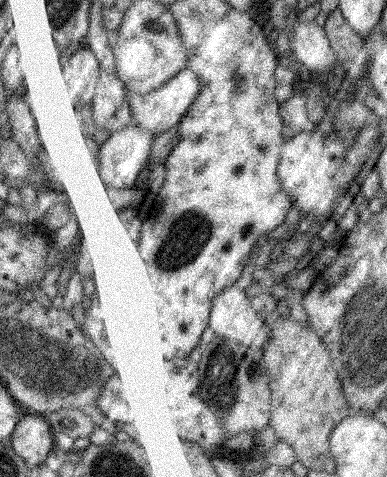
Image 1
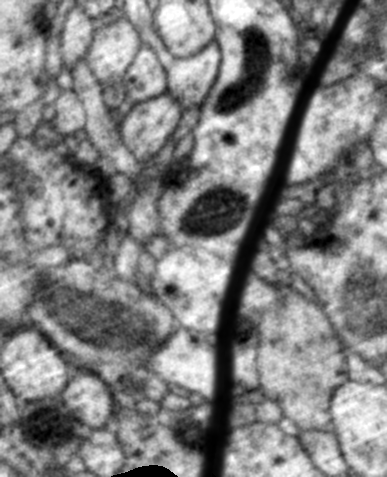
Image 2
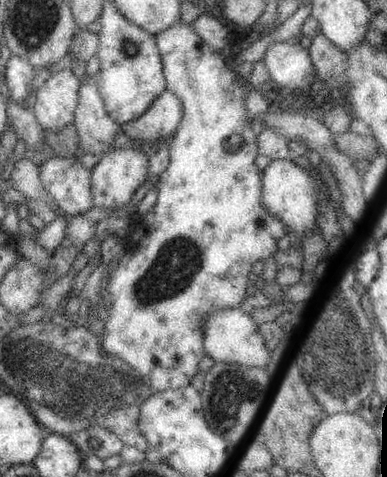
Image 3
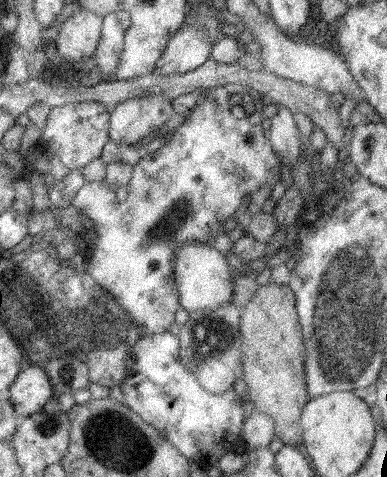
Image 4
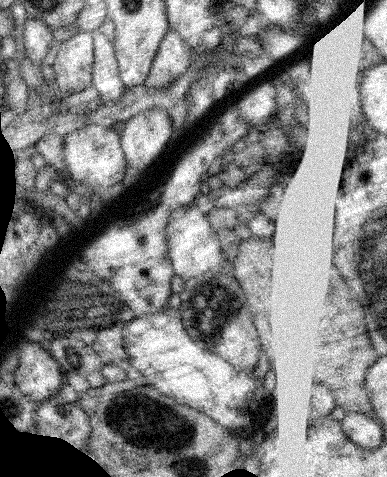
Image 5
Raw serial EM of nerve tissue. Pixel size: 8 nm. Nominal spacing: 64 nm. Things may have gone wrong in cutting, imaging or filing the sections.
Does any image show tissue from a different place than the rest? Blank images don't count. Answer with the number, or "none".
none

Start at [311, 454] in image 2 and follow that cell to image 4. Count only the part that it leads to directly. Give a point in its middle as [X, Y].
[290, 463]

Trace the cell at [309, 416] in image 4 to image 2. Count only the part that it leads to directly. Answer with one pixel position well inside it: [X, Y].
[366, 415]

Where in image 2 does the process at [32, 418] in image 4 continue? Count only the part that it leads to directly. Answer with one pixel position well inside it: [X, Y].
[101, 454]

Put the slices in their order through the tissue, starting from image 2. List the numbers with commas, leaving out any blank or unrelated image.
2, 1, 3, 5, 4

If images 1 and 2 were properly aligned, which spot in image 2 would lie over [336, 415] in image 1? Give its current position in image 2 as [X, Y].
[333, 373]

